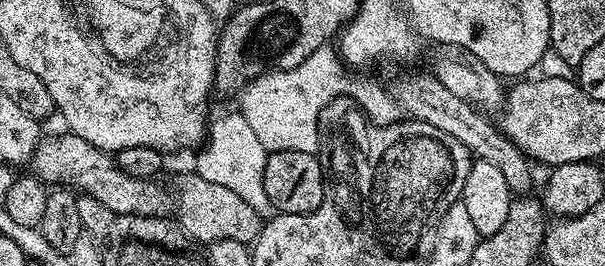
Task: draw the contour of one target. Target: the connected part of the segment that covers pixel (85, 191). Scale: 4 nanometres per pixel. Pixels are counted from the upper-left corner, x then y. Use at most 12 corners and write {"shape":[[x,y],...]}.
{"shape":[[68,131],[32,172],[125,217],[165,219],[174,194]]}

